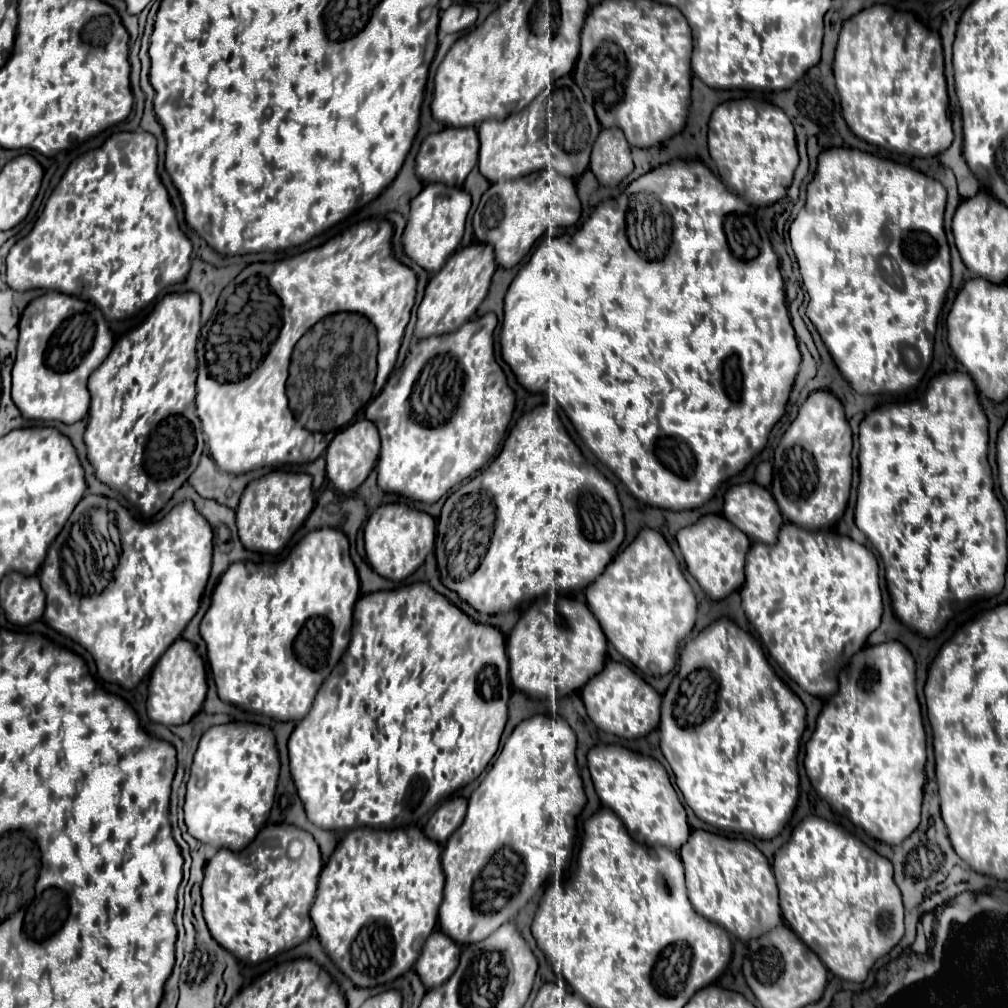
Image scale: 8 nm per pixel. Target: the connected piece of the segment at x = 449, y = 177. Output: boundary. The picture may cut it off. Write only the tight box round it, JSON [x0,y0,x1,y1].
[415,128,479,188]

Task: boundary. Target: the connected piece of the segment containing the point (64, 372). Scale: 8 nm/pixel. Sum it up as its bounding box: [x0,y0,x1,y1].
[11,290,113,424]

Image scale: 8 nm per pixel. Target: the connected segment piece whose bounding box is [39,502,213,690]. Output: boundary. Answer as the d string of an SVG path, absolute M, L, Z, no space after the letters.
M181 502L177 504L163 520L155 522L155 524L141 524L137 522L123 506L115 506L115 522L119 522L119 534L161 534L161 538L157 540L157 536L153 536L153 546L151 548L139 548L137 544L129 550L121 550L119 554L119 564L109 566L111 572L115 568L115 596L101 596L101 594L93 594L93 592L101 592L109 582L111 582L111 574L101 576L103 584L95 586L95 582L91 580L89 572L89 558L87 558L87 550L85 546L89 544L87 538L75 538L73 550L69 552L73 554L71 560L71 570L73 572L65 572L63 574L63 556L67 556L67 540L65 536L69 532L61 532L55 542L49 546L47 550L47 558L41 566L41 586L43 592L47 594L47 608L45 608L45 622L57 630L59 634L71 638L73 642L81 644L97 662L97 670L99 676L107 682L115 682L121 684L123 688L135 688L141 678L145 674L151 672L151 668L155 666L155 662L159 660L159 656L181 636L183 628L189 624L189 620L195 616L197 608L199 608L199 598L205 590L209 572L211 572L211 540L213 540L213 532L211 526L207 526L207 520L195 510L193 502Z

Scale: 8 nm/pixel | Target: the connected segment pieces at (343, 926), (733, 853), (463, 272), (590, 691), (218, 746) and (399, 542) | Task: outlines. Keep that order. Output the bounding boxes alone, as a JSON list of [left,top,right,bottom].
[[311,826,443,988],[681,830,781,942],[417,244,497,338],[581,660,661,738],[185,722,279,850],[365,502,435,580]]

